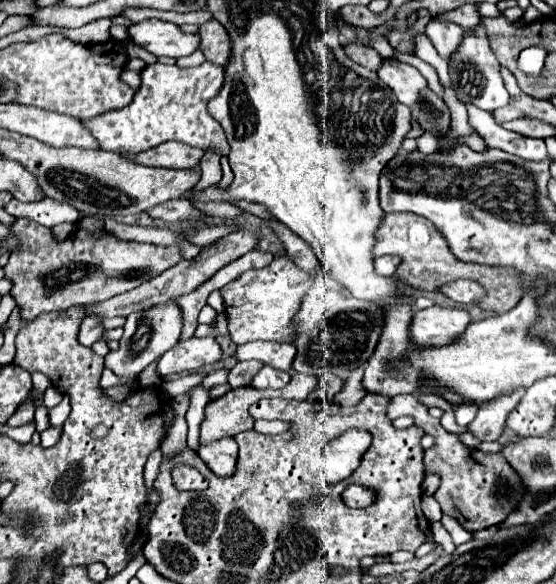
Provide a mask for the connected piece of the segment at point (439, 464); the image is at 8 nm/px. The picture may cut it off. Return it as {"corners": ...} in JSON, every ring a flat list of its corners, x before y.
{"corners":[[415,394,393,397,387,407,387,414,392,421,401,416,413,416,414,424,435,438,435,444,429,448,429,452,425,452,425,474,437,474,441,478,441,486,435,492,435,500,439,502,443,514,457,518,467,532,477,532,505,522,505,518,523,500,525,484,501,452,485,454,483,450,465,446,459,440,459,434,447,432,439,424,439,420,429,414,427,406,417,400]]}

